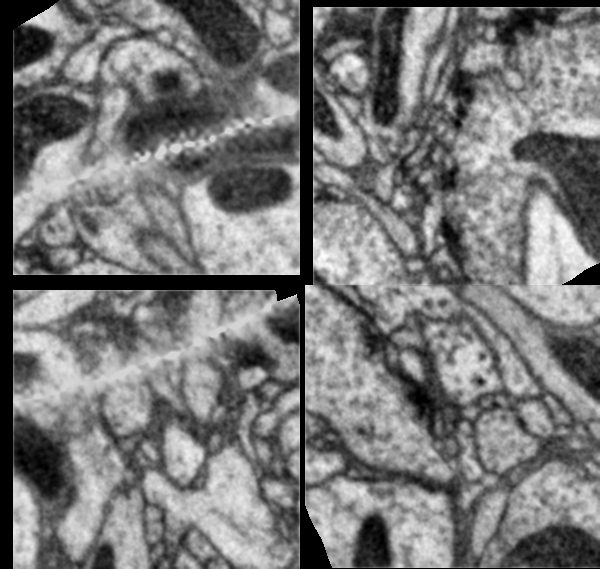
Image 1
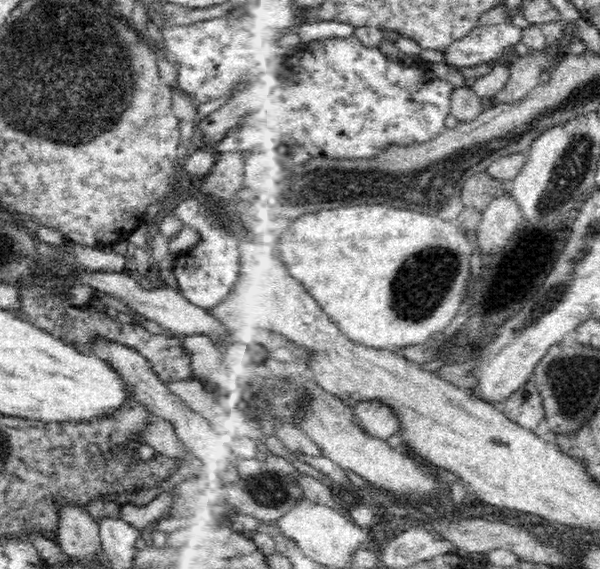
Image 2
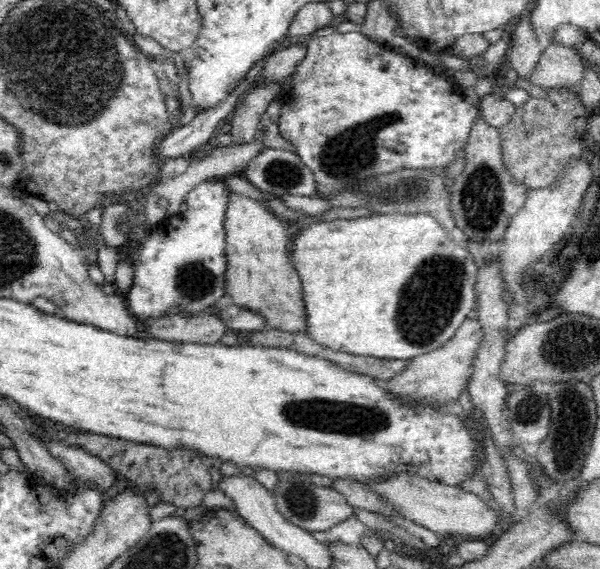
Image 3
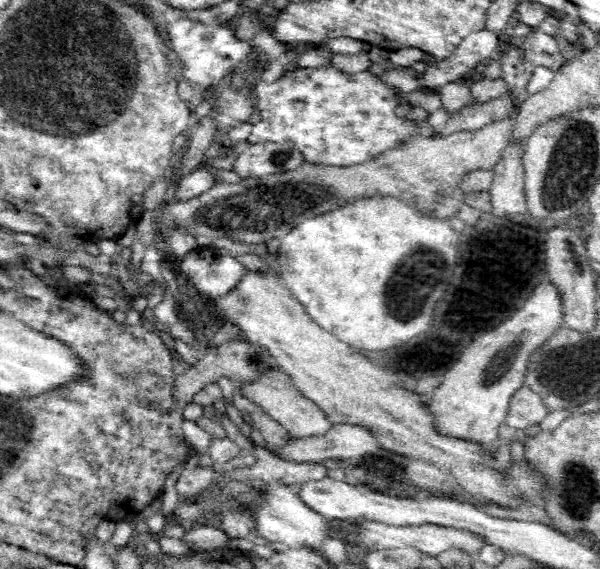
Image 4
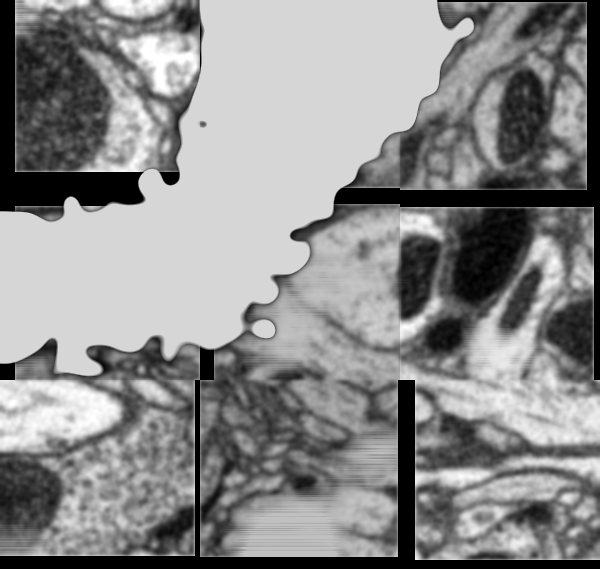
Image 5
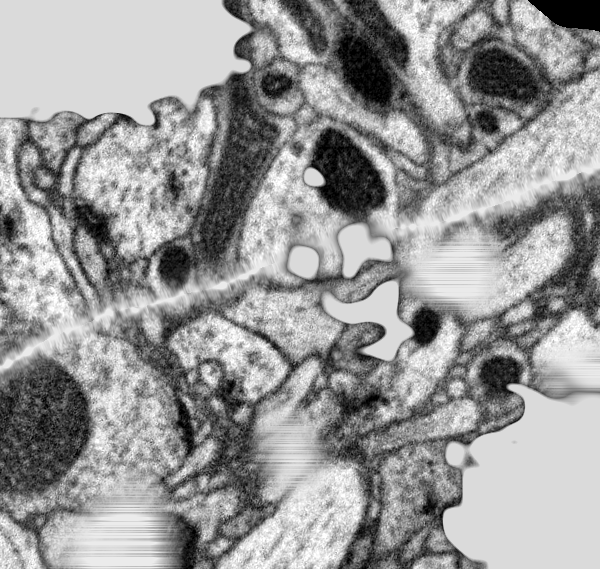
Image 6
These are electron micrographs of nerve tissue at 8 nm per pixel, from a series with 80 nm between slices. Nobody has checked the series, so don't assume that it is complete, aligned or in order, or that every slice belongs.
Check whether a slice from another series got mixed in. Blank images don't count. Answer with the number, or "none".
none

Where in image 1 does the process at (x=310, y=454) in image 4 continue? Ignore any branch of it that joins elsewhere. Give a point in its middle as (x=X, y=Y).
(x=229, y=508)

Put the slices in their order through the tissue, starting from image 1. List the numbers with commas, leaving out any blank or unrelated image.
1, 4, 5, 2, 6, 3

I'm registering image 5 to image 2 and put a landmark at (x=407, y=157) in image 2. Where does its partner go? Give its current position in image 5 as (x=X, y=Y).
(x=393, y=141)

